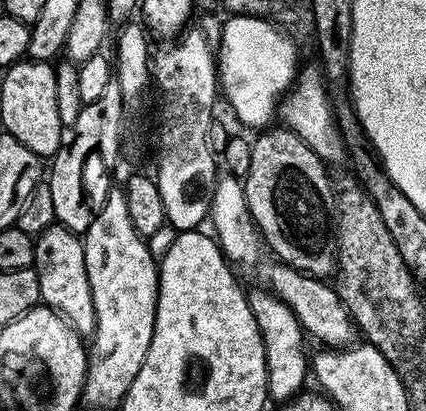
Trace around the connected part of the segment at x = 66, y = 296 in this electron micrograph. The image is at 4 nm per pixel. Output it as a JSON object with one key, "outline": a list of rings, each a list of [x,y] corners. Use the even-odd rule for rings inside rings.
{"outline":[[[57,223],[49,225],[37,234],[34,242],[34,263],[32,268],[40,279],[40,298],[51,309],[62,314],[77,333],[93,334],[96,311],[92,291],[88,283],[88,271],[84,263],[83,238],[68,231]]]}

